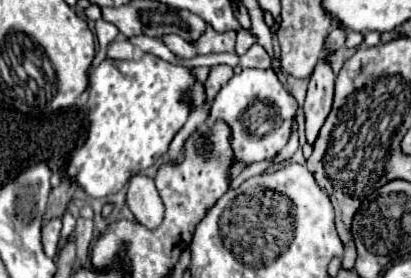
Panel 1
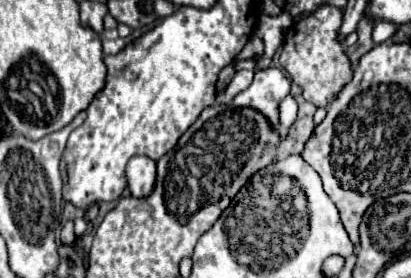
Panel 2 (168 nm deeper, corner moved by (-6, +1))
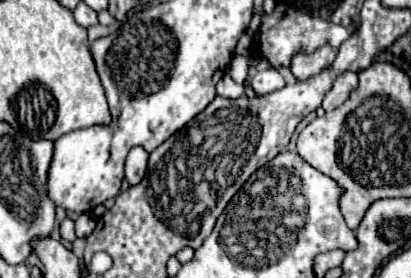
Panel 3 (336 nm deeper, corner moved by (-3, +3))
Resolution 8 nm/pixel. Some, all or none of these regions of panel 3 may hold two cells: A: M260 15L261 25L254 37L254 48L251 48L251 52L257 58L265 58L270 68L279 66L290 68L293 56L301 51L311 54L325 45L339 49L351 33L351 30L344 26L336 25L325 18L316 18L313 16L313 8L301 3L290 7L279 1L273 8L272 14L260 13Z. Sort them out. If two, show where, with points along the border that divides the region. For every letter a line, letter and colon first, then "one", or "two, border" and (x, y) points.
A: one

